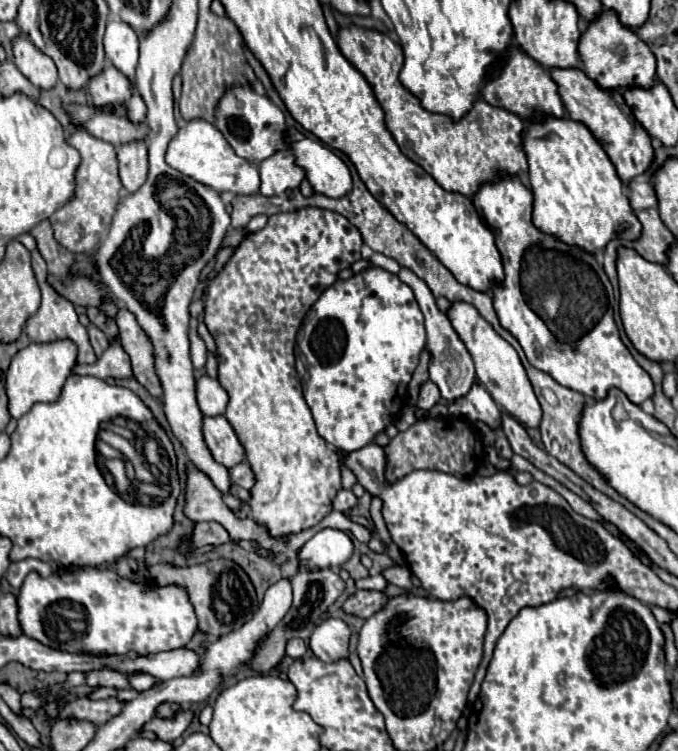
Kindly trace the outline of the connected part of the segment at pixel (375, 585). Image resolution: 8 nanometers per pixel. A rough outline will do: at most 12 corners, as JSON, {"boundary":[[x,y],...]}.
{"boundary":[[381,574],[355,580],[357,590],[383,590]]}

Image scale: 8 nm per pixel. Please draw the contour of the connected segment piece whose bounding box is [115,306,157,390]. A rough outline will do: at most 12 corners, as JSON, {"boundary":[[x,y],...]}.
{"boundary":[[119,306],[121,346],[131,358],[135,380],[157,386],[153,344],[137,318]]}

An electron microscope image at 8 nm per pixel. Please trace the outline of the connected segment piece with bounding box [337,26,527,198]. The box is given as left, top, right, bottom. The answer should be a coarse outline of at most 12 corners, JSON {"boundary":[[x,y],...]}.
{"boundary":[[345,26],[401,152],[471,198],[527,172],[523,120],[477,98],[459,122],[399,82],[403,50]]}

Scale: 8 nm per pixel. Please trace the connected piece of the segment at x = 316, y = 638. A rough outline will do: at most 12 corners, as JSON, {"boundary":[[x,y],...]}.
{"boundary":[[329,618],[313,630],[309,646],[331,664],[349,658],[349,626]]}

